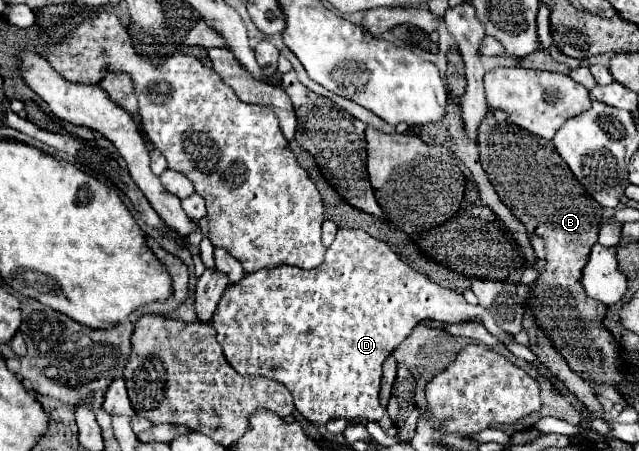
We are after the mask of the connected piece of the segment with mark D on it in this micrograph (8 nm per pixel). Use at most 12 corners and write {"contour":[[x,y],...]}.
{"contour":[[361,229],[317,269],[229,285],[241,375],[311,423],[379,421],[381,365],[419,321],[533,351]]}

